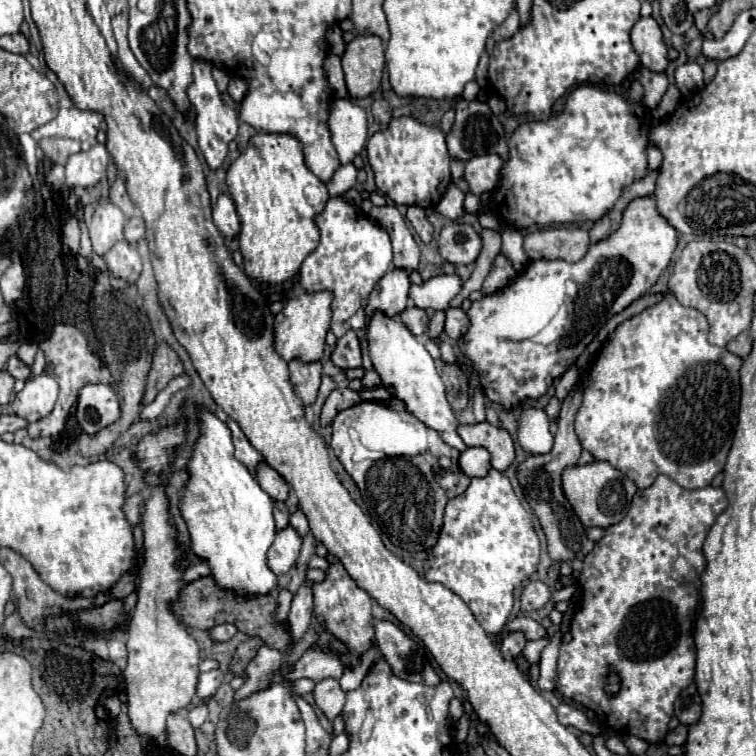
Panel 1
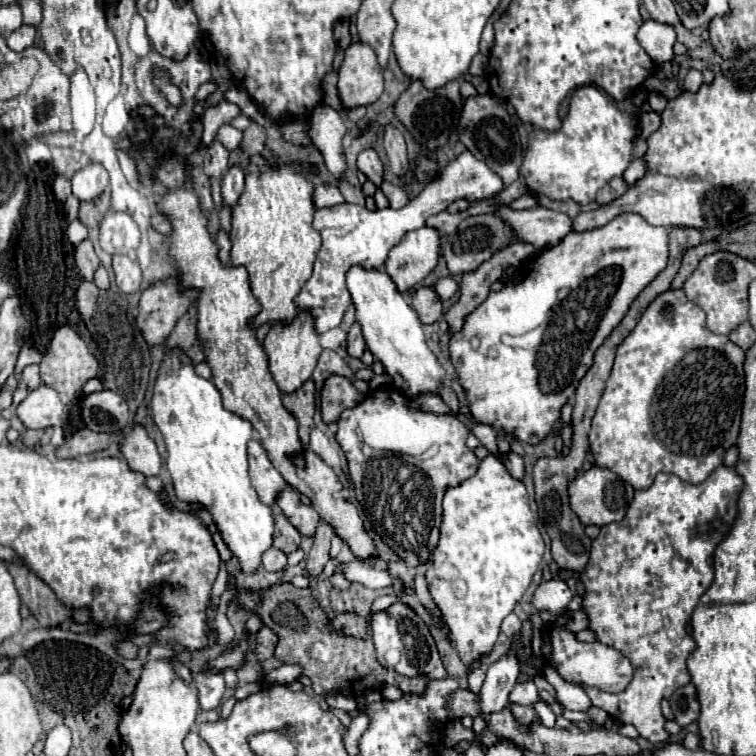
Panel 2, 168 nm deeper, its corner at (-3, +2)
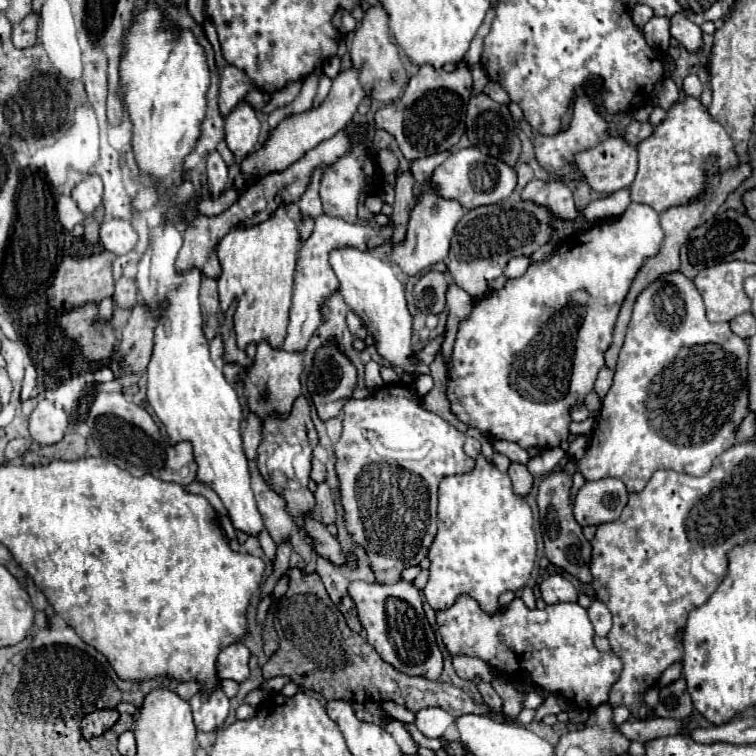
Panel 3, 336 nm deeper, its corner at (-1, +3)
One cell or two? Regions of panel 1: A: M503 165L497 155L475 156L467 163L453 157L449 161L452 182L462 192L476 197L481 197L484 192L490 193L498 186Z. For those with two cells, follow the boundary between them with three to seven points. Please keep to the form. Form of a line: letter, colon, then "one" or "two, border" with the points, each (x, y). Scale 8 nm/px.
A: two, border (465, 163), (462, 177), (467, 185), (468, 192)

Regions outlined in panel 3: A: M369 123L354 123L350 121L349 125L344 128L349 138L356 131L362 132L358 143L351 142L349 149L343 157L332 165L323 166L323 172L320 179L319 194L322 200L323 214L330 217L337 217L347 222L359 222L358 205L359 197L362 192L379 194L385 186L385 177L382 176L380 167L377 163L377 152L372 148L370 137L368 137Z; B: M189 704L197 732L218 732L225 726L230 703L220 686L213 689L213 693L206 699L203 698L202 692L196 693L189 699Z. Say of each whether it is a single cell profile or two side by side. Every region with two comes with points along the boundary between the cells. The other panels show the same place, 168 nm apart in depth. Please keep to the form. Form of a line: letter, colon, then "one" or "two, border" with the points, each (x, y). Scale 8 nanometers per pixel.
A: one
B: one

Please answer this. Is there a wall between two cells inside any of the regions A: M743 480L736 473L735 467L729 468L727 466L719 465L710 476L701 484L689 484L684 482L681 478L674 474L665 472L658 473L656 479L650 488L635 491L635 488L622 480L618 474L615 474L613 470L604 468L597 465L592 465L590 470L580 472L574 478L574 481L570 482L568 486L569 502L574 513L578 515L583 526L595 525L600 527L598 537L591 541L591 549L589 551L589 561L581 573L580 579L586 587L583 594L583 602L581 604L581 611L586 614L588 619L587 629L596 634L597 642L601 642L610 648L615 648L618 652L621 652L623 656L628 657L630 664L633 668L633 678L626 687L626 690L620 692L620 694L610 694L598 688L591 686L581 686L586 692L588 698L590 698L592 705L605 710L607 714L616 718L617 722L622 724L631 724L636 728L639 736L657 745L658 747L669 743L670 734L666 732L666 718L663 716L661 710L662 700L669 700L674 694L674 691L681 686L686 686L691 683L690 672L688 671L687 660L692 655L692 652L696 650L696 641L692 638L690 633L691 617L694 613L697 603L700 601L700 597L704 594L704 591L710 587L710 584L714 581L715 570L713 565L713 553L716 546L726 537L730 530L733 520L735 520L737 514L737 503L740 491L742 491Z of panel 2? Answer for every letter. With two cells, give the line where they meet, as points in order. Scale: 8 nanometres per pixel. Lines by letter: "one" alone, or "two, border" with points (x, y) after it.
A: two, border (635, 491), (623, 517), (619, 521), (611, 521), (600, 527)

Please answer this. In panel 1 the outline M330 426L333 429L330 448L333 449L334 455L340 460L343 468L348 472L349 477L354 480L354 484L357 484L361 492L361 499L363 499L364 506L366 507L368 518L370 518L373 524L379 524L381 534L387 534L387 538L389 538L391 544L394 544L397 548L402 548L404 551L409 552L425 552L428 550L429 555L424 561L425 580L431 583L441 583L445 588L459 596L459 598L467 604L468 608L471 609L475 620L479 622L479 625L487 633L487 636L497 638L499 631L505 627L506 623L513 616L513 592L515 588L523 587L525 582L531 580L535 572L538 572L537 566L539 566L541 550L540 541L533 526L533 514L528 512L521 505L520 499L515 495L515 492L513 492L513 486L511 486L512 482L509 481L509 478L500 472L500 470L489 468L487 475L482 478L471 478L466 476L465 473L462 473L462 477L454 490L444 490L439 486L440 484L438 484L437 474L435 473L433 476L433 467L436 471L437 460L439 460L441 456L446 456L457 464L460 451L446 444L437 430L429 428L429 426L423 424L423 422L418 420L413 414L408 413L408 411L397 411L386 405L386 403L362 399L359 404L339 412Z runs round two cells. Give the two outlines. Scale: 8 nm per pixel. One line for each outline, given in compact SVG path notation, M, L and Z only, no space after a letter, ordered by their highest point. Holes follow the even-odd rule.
M362 399L359 404L339 412L330 426L333 429L330 448L349 477L354 480L354 484L357 484L368 518L373 524L379 524L381 534L387 534L391 544L397 548L409 552L430 551L439 539L447 502L454 495L463 494L471 480L471 477L462 473L454 490L444 490L438 484L437 474L433 476L433 467L436 471L437 460L441 456L446 456L457 464L460 451L446 444L437 430L429 428L413 414L408 411L397 411L378 401Z
M489 468L482 478L471 478L467 490L447 502L439 539L424 561L425 580L441 583L459 596L492 638L513 616L515 588L533 578L540 562L533 514L521 505L511 483L495 468Z

